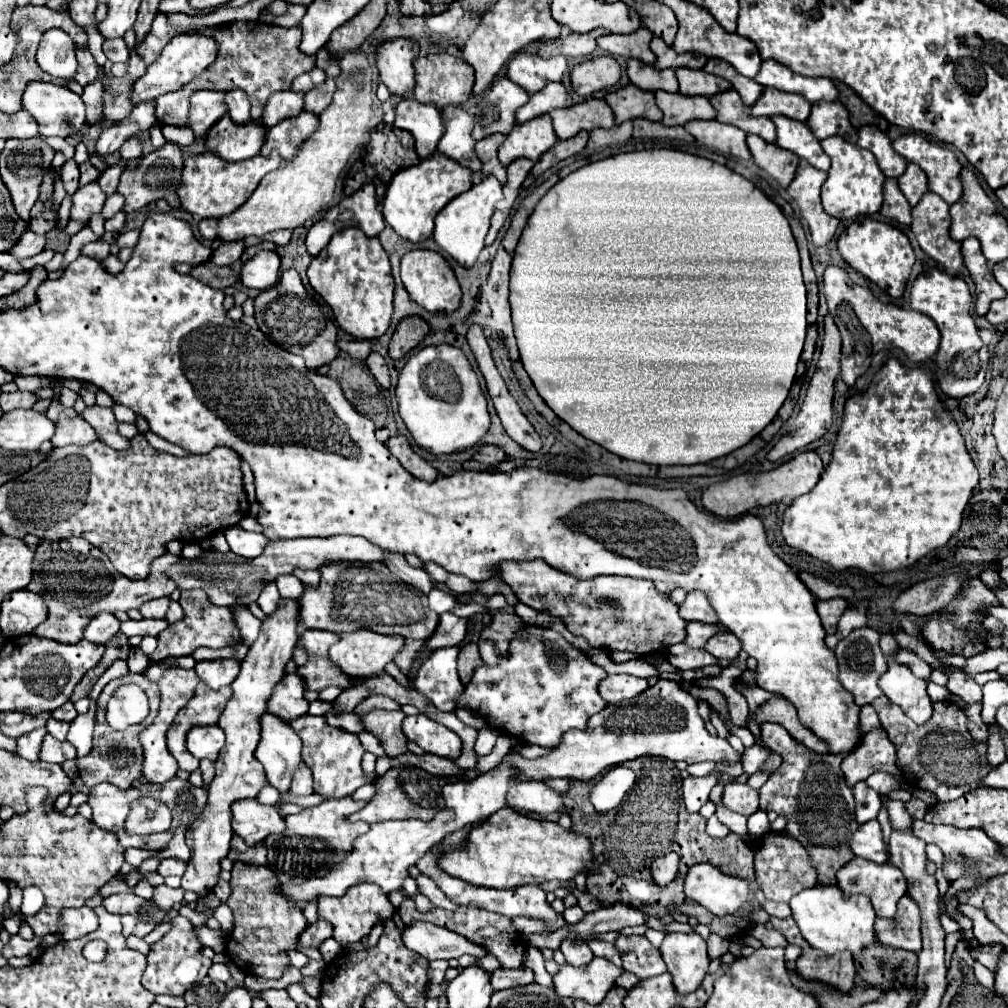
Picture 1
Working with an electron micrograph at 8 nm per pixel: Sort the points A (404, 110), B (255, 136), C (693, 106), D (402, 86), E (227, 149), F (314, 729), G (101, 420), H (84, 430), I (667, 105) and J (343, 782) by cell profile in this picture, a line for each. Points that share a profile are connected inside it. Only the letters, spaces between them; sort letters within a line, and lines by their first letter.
A
B E
C I
D
F J
G
H

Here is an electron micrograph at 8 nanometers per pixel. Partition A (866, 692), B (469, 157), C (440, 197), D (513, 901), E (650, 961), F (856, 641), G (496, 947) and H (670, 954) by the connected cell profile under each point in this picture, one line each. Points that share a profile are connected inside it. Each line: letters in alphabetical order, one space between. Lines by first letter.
A F
B
C
D
E
G
H

